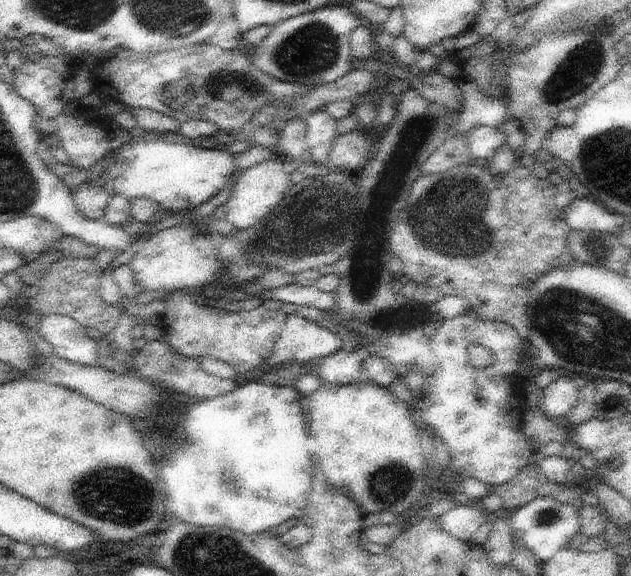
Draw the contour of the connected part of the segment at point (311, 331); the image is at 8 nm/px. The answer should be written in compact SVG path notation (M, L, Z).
M294 314L286 318L272 354L260 368L270 368L274 372L284 364L302 364L316 358L324 360L340 348L344 348L344 342L334 332Z

